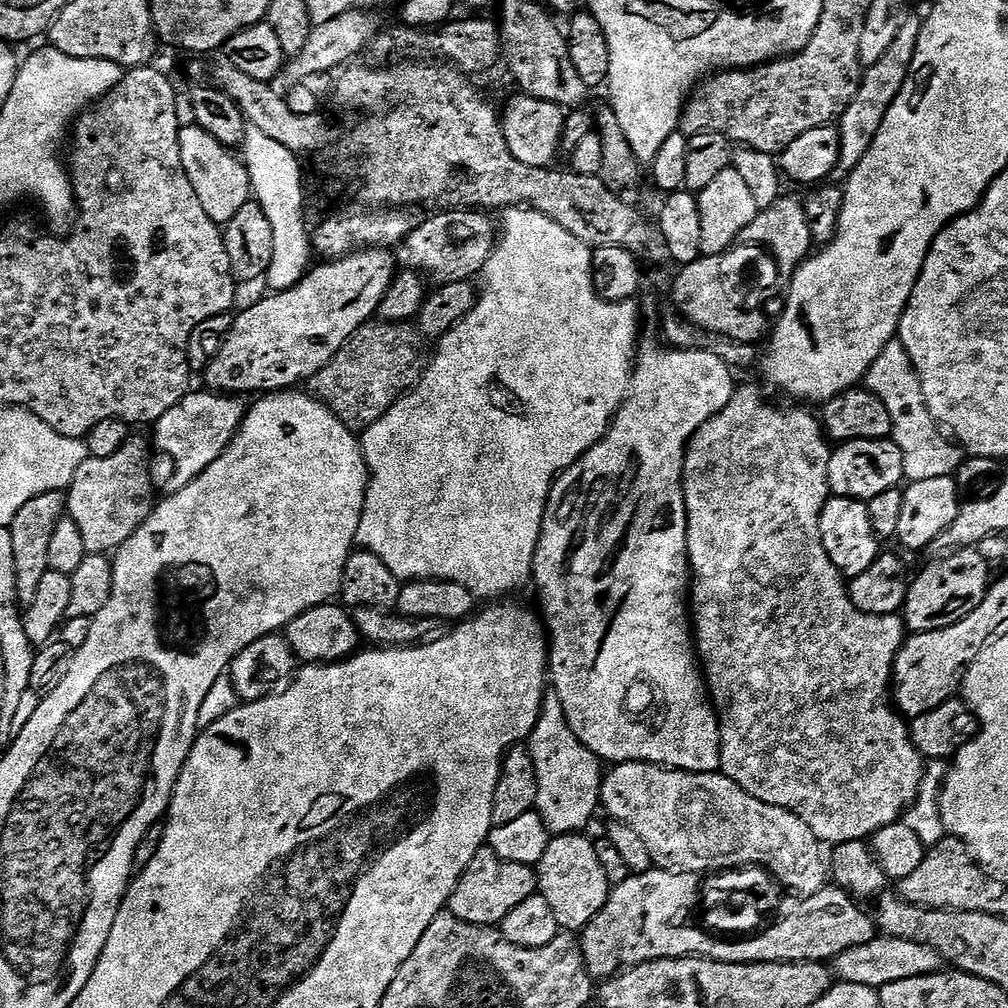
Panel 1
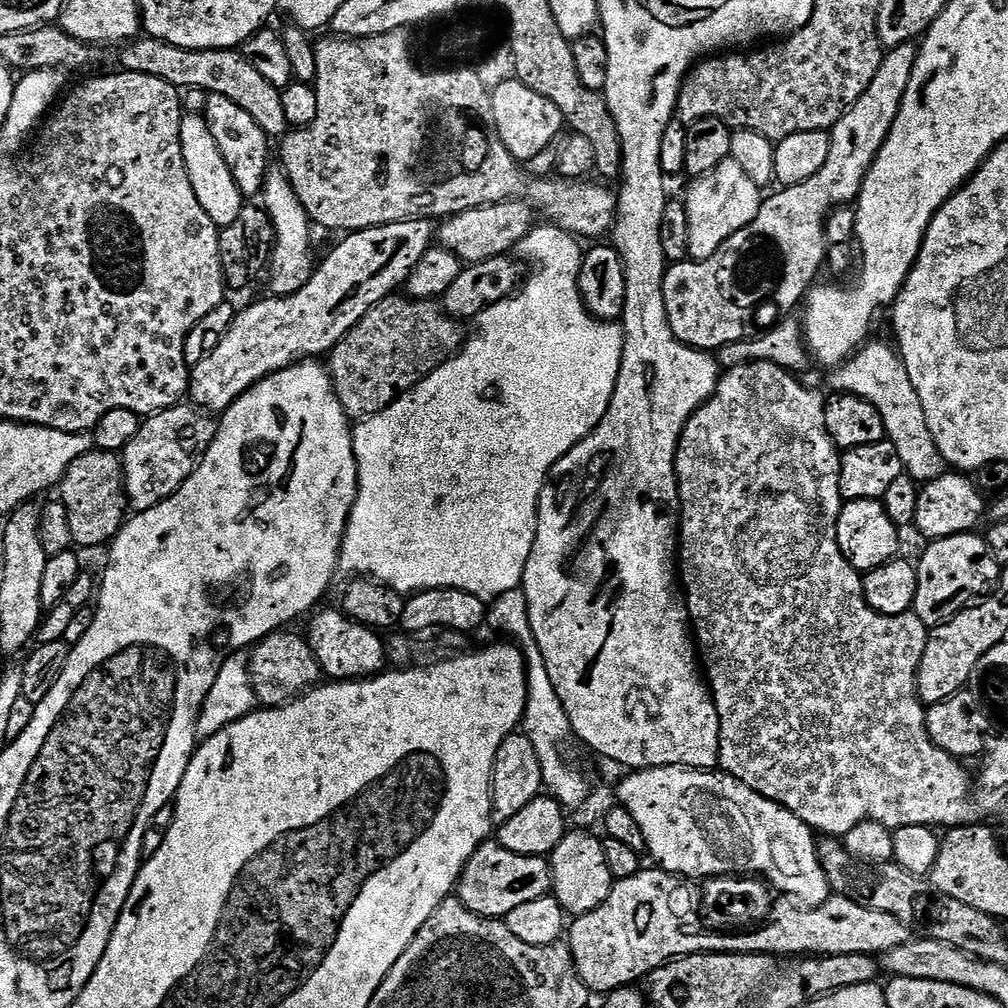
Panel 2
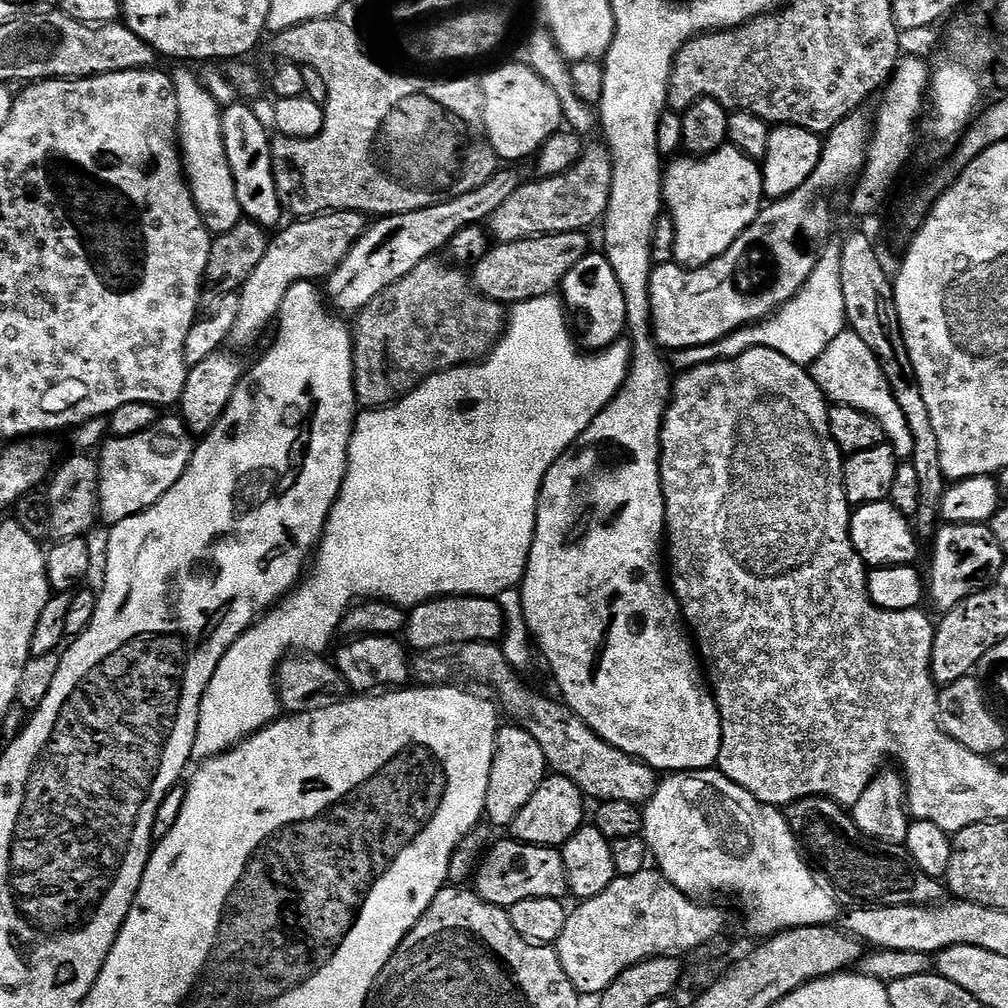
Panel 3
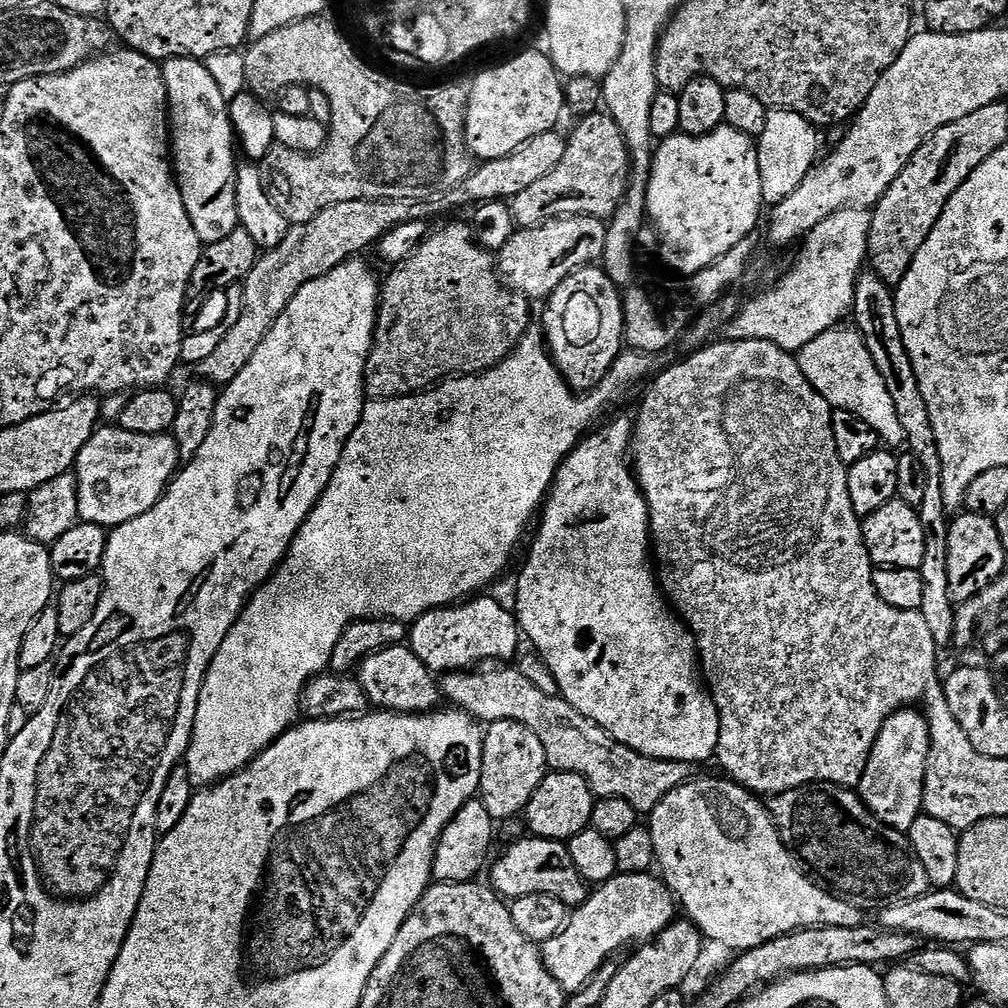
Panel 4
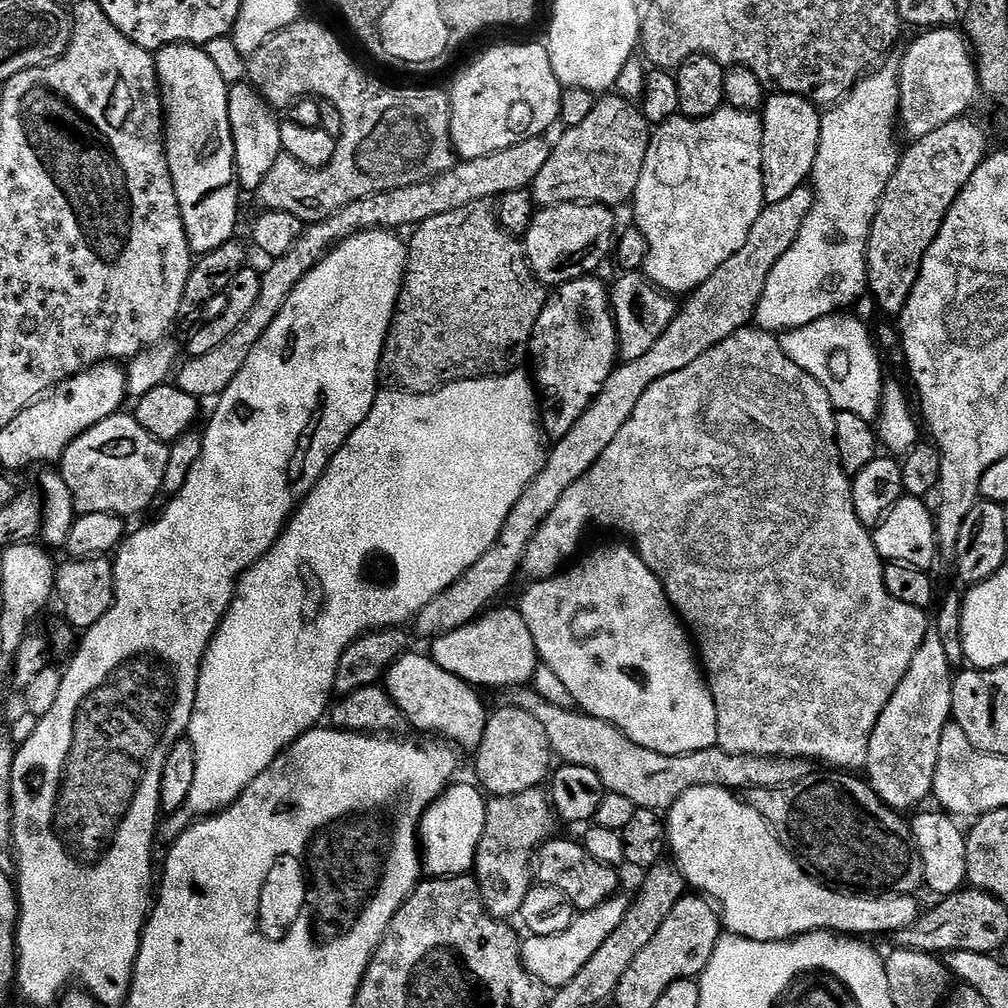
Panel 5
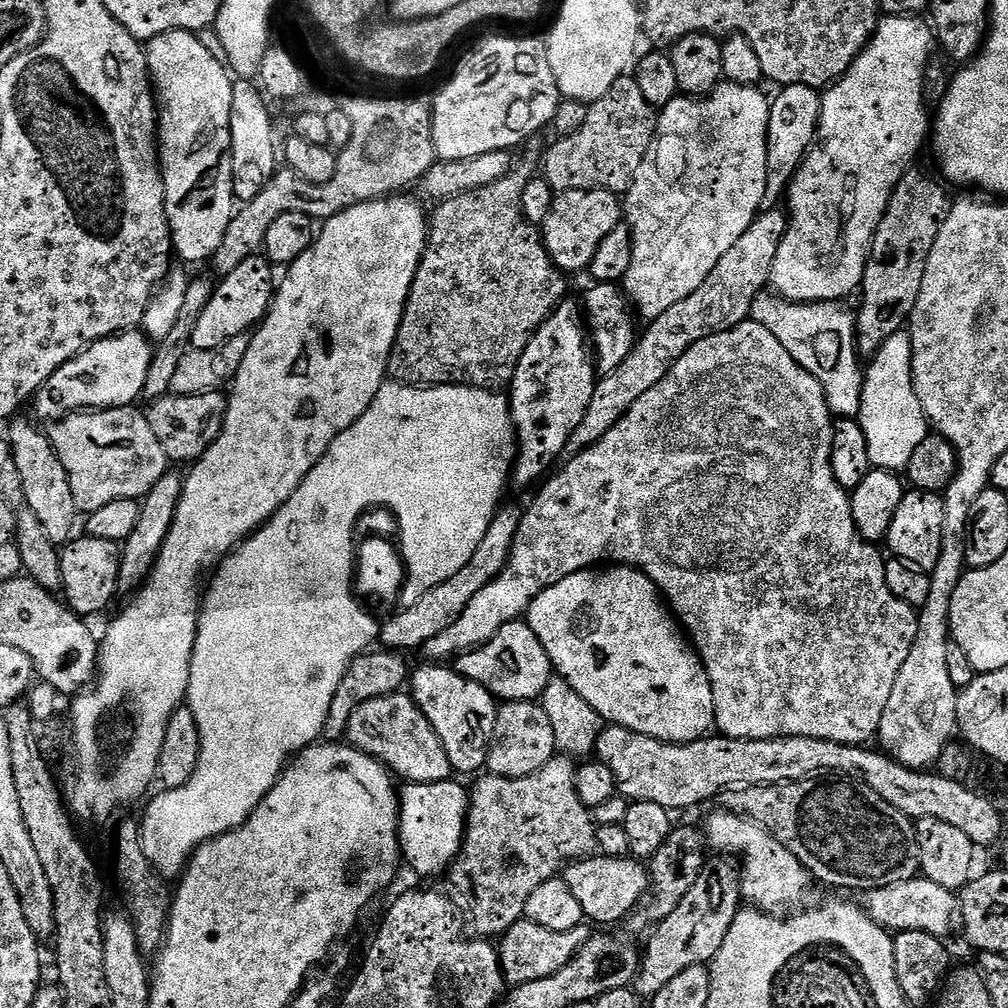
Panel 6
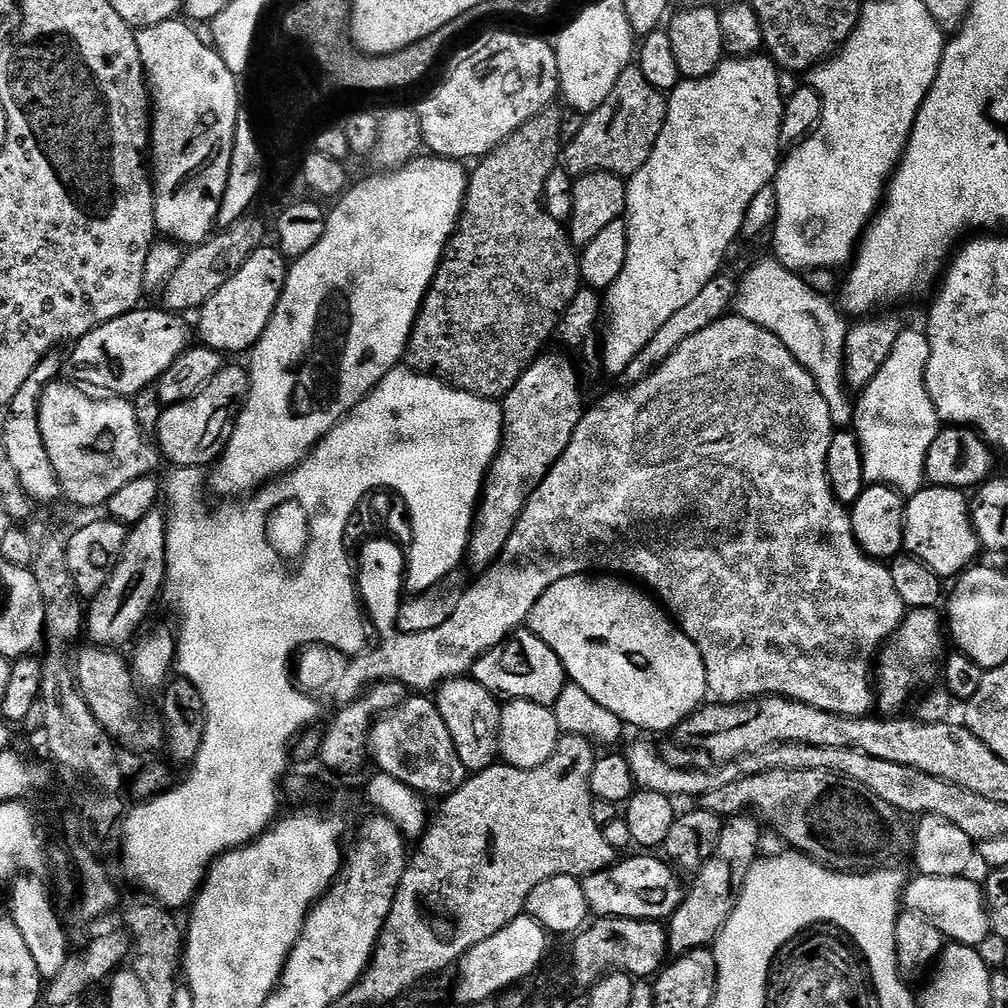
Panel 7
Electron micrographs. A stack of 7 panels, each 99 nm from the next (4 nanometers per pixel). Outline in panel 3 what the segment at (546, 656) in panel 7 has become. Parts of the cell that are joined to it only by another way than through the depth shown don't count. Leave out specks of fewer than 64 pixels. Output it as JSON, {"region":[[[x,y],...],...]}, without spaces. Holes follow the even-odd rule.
{"region":[[[442,596],[438,600],[427,600],[417,608],[411,609],[406,616],[406,644],[409,649],[416,648],[417,653],[435,648],[446,648],[449,644],[466,642],[496,642],[504,635],[504,615],[499,603],[486,596]]]}

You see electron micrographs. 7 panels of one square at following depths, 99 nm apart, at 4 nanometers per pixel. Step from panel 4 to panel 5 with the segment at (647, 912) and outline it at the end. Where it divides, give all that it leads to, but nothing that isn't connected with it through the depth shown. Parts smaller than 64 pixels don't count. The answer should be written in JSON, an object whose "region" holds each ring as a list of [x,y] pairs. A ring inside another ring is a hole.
{"region":[[[623,894],[611,896],[602,906],[598,906],[589,912],[582,912],[573,920],[572,926],[567,928],[562,934],[546,934],[545,936],[529,935],[523,941],[520,957],[524,960],[524,968],[528,973],[539,980],[545,989],[555,990],[566,986],[586,962],[590,962],[591,956],[598,951],[598,946],[618,930],[618,925],[622,923],[622,918],[626,918],[626,910],[630,903],[629,897]]]}

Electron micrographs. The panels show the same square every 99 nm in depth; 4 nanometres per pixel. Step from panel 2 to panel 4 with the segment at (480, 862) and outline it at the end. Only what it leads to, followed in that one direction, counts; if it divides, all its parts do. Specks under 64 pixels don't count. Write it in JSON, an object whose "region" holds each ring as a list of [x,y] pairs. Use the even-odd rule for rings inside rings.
{"region":[[[533,835],[527,839],[510,845],[497,858],[496,865],[491,865],[491,887],[509,901],[526,894],[550,894],[550,898],[558,898],[572,910],[585,904],[590,895],[590,885],[582,878],[582,874],[578,874],[578,866],[574,866],[574,858],[570,858],[567,843]]]}

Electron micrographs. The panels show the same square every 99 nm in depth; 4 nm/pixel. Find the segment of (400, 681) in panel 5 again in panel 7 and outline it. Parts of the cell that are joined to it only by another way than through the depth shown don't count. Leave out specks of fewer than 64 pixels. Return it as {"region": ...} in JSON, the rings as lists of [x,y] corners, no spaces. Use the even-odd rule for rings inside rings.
{"region":[[[471,678],[447,680],[435,689],[434,699],[442,714],[442,722],[446,722],[450,730],[450,738],[454,738],[454,746],[458,750],[458,758],[462,758],[462,766],[466,766],[469,773],[474,773],[497,763],[500,754],[498,730],[501,701]]]}

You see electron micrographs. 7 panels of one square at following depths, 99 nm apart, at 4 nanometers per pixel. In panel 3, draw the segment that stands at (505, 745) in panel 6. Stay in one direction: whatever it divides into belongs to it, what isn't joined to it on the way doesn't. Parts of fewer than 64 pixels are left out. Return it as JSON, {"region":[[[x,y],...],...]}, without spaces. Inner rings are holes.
{"region":[[[519,726],[501,727],[496,734],[496,749],[494,762],[490,766],[490,786],[486,790],[486,806],[484,815],[487,823],[493,829],[507,829],[518,818],[522,806],[534,798],[534,790],[542,786],[550,769],[542,754],[542,746],[534,742],[534,738],[524,728]]]}

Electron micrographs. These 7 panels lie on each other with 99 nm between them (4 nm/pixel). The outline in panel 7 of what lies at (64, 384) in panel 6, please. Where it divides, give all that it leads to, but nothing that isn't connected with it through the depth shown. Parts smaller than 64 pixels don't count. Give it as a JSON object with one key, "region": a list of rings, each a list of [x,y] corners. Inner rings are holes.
{"region":[[[144,308],[134,309],[121,315],[108,323],[104,323],[86,333],[71,347],[70,356],[67,355],[65,361],[65,375],[74,382],[89,386],[88,384],[100,388],[108,394],[117,397],[132,398],[137,393],[151,387],[168,371],[179,355],[184,353],[189,347],[188,328],[183,321],[184,318],[177,313],[173,313],[164,308],[159,310],[144,310]]]}

